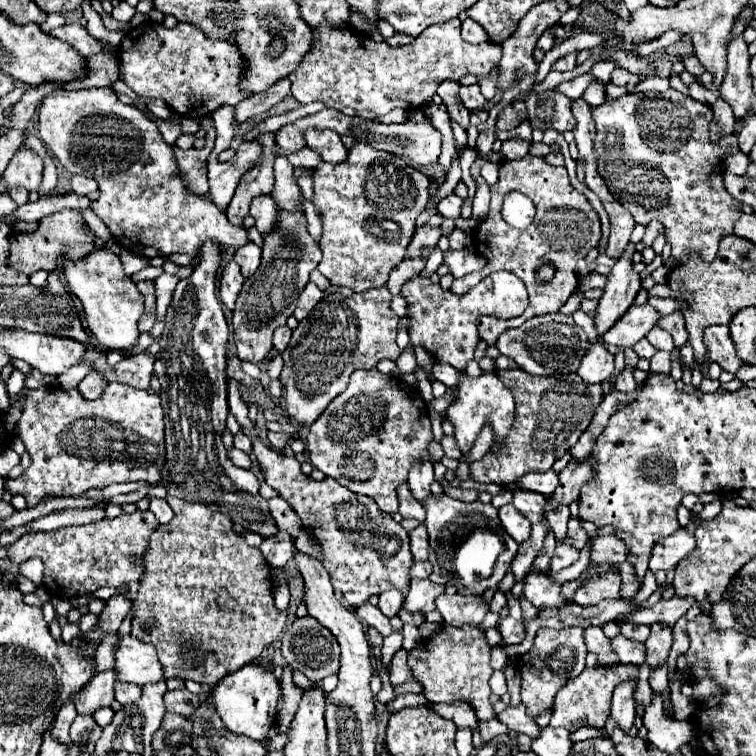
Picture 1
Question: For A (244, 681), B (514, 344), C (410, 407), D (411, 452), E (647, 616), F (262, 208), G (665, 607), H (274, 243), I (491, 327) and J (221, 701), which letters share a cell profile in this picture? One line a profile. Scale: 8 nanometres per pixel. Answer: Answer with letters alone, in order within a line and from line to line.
A J
B
C D
E G
F
H
I

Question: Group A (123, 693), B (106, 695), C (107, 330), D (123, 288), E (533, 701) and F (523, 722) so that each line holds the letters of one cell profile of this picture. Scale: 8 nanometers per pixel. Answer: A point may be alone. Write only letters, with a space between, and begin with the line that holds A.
A
B
C D
E
F

